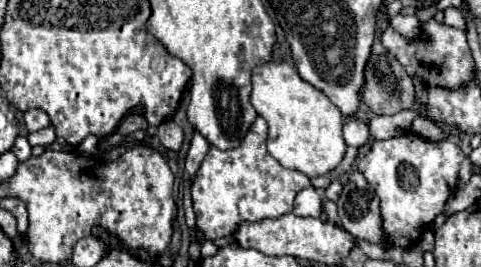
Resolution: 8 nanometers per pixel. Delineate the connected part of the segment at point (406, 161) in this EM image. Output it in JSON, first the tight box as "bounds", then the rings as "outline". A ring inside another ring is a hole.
{"bounds":[359,132,463,248],"outline":[[[407,132],[387,140],[373,140],[371,150],[359,160],[359,172],[375,186],[381,198],[383,228],[393,246],[411,248],[417,244],[419,236],[443,212],[445,202],[455,192],[463,160],[463,150],[449,138],[431,142]]]}

